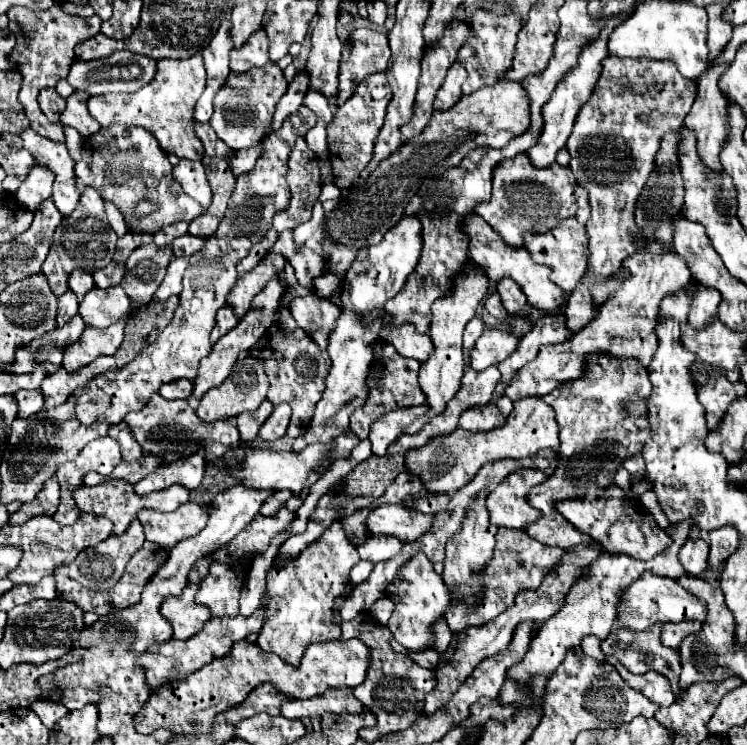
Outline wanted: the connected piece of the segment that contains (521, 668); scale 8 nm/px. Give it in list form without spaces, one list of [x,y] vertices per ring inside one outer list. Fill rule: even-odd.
[[[691,521],[669,525],[665,531],[673,537],[673,543],[671,543],[669,549],[665,549],[661,555],[657,555],[651,561],[635,561],[635,559],[629,559],[627,555],[601,553],[597,557],[597,563],[593,563],[593,567],[589,567],[587,579],[581,579],[571,587],[569,595],[565,597],[565,605],[561,607],[561,611],[557,611],[557,615],[553,615],[551,619],[547,619],[543,623],[535,641],[529,647],[529,653],[525,655],[525,659],[521,663],[513,665],[507,671],[507,677],[521,681],[519,691],[523,691],[529,699],[533,699],[533,691],[531,691],[529,683],[535,679],[535,675],[549,679],[553,675],[553,671],[563,663],[567,651],[577,651],[577,655],[585,655],[583,649],[581,649],[583,637],[597,635],[597,637],[603,639],[605,635],[609,635],[611,627],[615,625],[617,603],[621,599],[621,591],[625,591],[625,587],[629,583],[633,583],[635,579],[639,579],[645,571],[653,571],[655,575],[665,575],[665,577],[673,577],[673,579],[685,575],[685,569],[677,561],[677,551],[689,539],[691,527],[693,527]]]

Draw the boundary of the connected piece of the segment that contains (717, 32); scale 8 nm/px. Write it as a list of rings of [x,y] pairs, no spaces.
[[[709,5],[707,7],[707,13],[709,13],[709,35],[707,35],[707,45],[709,45],[709,59],[715,59],[721,51],[723,51],[723,47],[725,47],[725,43],[731,39],[731,25],[727,25],[723,19],[721,19],[721,15],[723,15],[723,7],[721,5]]]

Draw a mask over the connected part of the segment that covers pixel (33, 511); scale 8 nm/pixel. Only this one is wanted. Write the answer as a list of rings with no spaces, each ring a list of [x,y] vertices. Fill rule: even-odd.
[[[49,479],[33,501],[23,503],[19,511],[9,515],[9,523],[17,525],[25,523],[35,515],[53,515],[57,511],[57,505],[59,505],[59,483],[57,479]]]

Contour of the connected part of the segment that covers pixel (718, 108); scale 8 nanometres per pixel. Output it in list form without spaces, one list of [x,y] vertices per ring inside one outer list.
[[[709,67],[705,73],[701,73],[701,77],[697,79],[699,91],[697,91],[695,103],[685,117],[685,127],[689,127],[689,131],[693,131],[697,137],[697,153],[701,155],[705,167],[709,167],[711,171],[723,171],[719,155],[721,155],[721,147],[725,147],[725,141],[729,135],[729,123],[727,123],[729,103],[717,85],[723,71],[725,71],[723,67]]]

